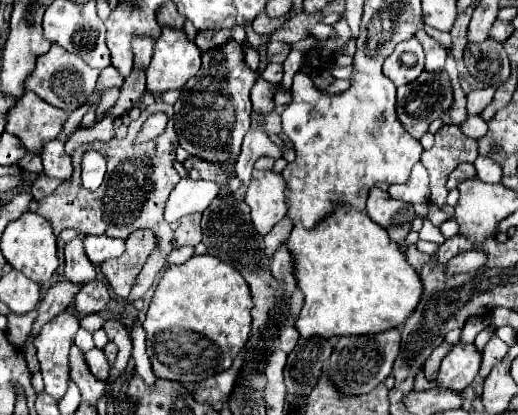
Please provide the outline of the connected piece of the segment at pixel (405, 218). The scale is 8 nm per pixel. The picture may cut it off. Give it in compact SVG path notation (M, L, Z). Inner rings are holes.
M372 188L370 198L366 202L366 214L388 230L390 238L396 244L402 244L406 236L412 232L412 220L416 218L416 212L412 204L394 200L386 190Z

